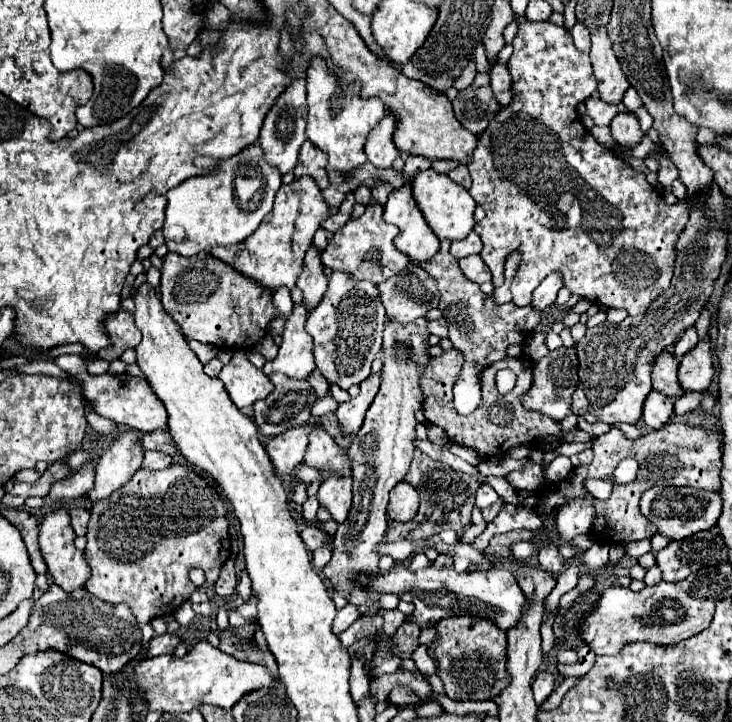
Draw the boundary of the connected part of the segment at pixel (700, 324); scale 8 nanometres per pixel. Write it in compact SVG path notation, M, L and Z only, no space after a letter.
M708 306L704 308L704 312L700 314L700 318L696 320L696 332L698 332L698 336L700 338L704 338L706 336L706 332L708 332L708 326L710 326L710 316L712 316L712 312L708 310Z

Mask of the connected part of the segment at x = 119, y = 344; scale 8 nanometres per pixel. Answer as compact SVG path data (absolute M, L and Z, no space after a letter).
M118 310L116 314L110 314L106 320L106 330L108 330L108 336L114 346L104 348L100 352L100 358L108 360L108 362L120 358L124 350L134 348L142 340L140 330L134 324L134 316L128 310Z

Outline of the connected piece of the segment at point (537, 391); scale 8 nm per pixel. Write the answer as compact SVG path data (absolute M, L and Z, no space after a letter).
M560 348L550 352L548 356L540 358L538 362L534 362L534 380L532 386L528 390L528 394L522 394L522 406L526 410L536 410L542 412L546 416L550 416L552 420L564 420L572 410L570 410L570 402L572 402L572 394L578 386L578 358L576 358L576 350L574 348Z

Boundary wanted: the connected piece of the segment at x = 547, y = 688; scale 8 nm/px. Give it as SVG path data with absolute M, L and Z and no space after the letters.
M538 672L532 682L532 690L536 704L542 704L554 690L554 676L550 672Z

